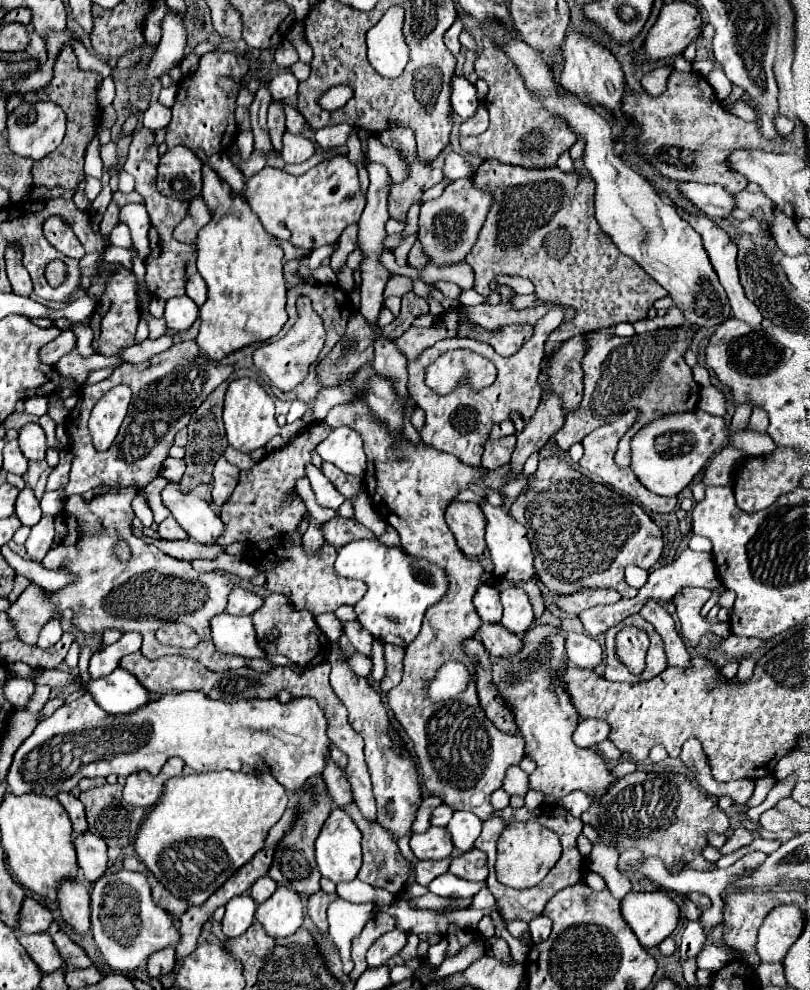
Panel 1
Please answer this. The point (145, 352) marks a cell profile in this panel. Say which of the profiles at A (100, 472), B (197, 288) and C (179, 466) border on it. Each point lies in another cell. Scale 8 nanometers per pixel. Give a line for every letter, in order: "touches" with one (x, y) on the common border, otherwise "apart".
A: touches (151, 357)
B: apart
C: apart

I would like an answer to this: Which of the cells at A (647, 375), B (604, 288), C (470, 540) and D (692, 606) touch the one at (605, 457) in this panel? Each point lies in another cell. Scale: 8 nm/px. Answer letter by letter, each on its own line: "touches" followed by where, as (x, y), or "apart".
A: touches (613, 421)
B: apart
C: apart
D: apart

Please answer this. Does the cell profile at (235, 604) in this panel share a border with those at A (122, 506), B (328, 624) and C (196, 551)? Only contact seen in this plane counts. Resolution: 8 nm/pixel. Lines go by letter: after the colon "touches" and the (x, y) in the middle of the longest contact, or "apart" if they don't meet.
A: touches (227, 598)
B: apart
C: apart

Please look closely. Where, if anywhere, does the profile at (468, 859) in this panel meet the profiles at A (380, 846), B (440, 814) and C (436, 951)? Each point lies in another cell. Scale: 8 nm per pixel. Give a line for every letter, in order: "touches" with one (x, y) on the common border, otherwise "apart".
A: apart
B: apart
C: apart

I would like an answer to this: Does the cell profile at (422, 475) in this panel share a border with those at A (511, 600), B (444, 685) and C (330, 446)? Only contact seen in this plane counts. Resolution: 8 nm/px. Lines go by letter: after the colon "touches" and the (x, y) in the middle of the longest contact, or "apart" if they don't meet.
A: apart
B: touches (437, 671)
C: touches (361, 440)

